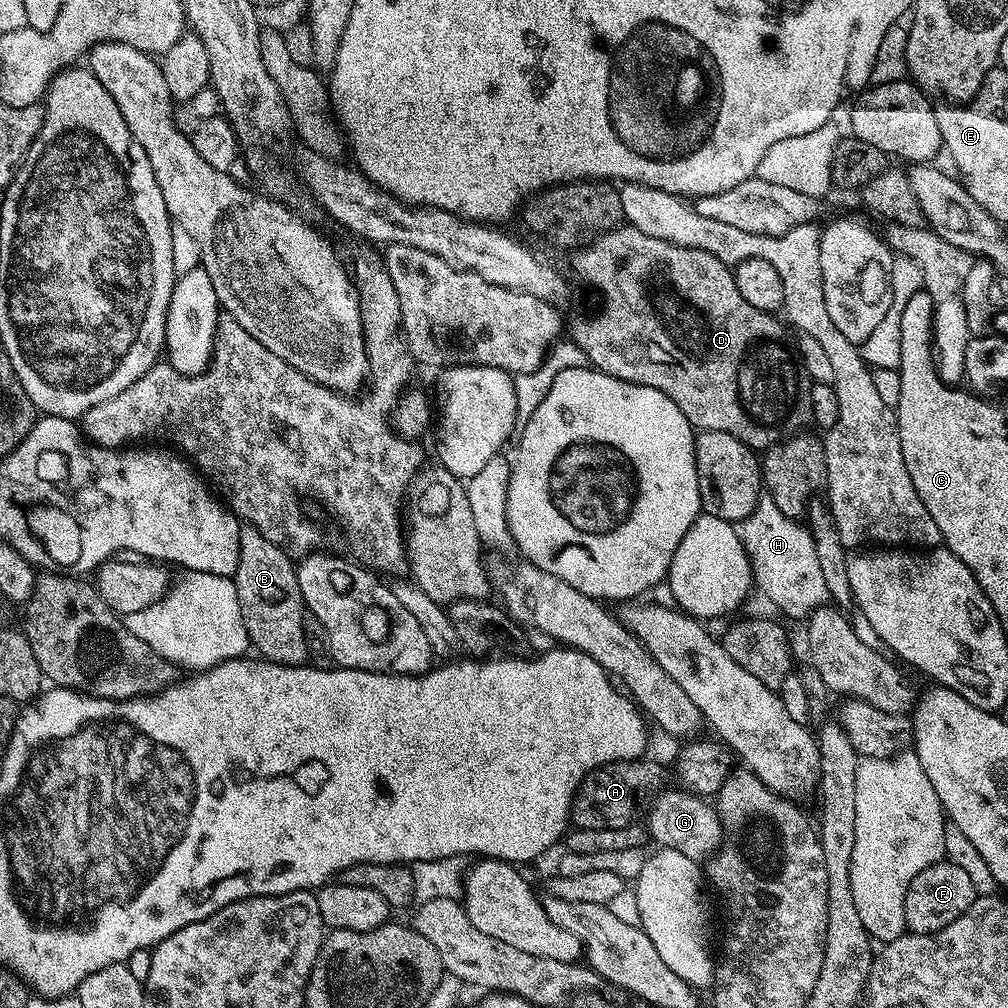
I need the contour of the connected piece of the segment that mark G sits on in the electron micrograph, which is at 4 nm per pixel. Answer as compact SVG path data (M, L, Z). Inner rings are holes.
M687 790L661 791L646 813L646 831L661 848L678 850L686 858L703 861L720 847L722 829L715 807Z

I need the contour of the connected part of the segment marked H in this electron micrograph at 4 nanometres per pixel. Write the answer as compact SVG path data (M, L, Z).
M761 495L755 510L741 521L740 540L752 564L753 583L763 596L792 618L805 619L829 601L826 578L818 563L811 531L791 516L782 514L772 496Z

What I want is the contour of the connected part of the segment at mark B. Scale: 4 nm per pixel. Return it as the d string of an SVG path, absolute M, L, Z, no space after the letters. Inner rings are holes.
M251 526L240 529L240 553L234 577L238 590L238 606L242 606L242 622L248 631L248 642L271 664L304 666L308 660L308 640L304 637L306 609L298 586L296 564L270 538Z

